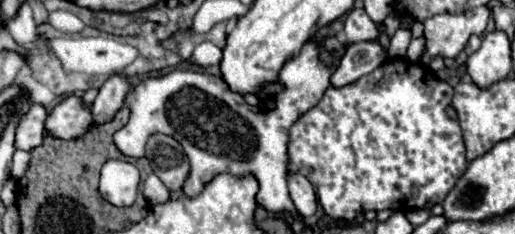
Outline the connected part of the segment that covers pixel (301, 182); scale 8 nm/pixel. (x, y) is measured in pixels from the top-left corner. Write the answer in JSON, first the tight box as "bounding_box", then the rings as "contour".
{"bounding_box":[288,173,318,217],"contour":[[[290,173],[288,187],[290,187],[290,197],[292,197],[296,209],[304,217],[314,215],[316,209],[318,209],[318,197],[316,197],[316,191],[314,191],[312,183],[300,173]]]}

